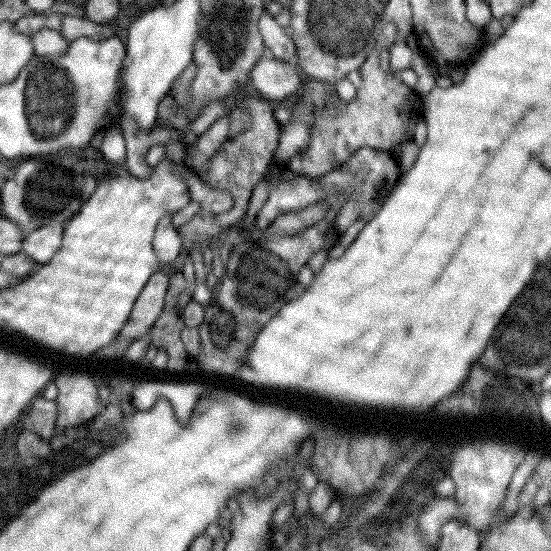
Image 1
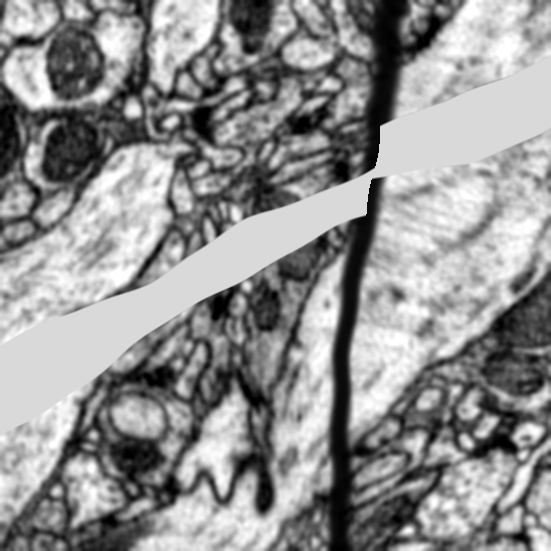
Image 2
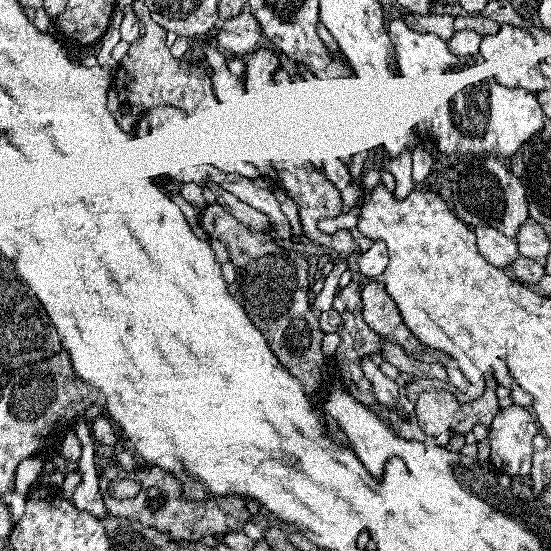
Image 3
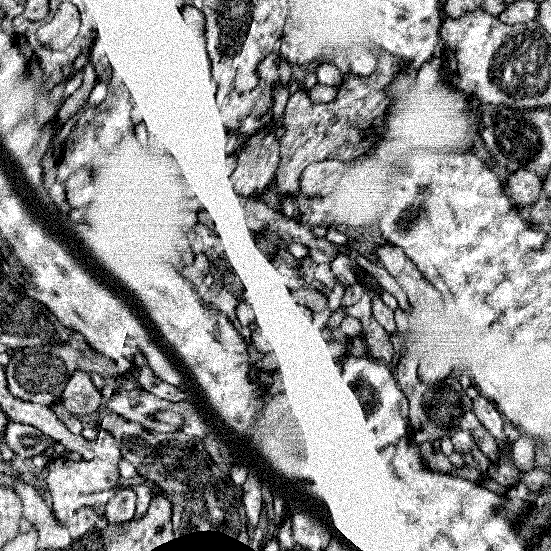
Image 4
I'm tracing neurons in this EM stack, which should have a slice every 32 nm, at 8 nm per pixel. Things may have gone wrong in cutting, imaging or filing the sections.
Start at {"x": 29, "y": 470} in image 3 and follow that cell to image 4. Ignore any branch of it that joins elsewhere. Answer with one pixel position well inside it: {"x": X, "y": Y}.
{"x": 26, "y": 441}

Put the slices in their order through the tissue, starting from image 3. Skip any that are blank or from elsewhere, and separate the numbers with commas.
3, 1, 2, 4

